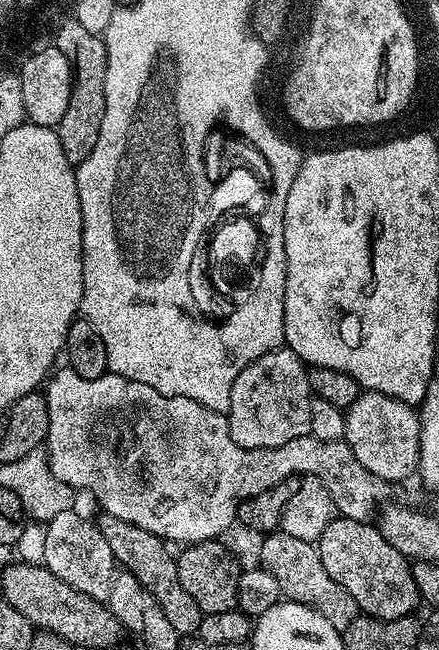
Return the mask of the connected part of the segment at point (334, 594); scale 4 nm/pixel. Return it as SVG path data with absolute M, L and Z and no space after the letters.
M279 530L267 533L261 540L264 541L260 544L259 567L265 568L270 574L274 574L274 578L278 578L283 599L310 606L318 614L322 614L322 618L326 618L330 626L341 630L350 626L350 622L354 622L354 618L361 615L354 598L350 598L350 594L346 594L346 590L342 590L342 586L338 586L338 582L334 582L330 574L326 574L320 549L313 541L293 538L291 534Z

